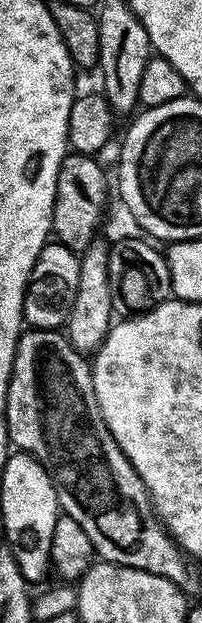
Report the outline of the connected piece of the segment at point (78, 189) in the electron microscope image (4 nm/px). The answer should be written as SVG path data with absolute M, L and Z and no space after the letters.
M68 152L59 164L51 231L54 240L82 255L100 236L99 224L107 209L107 173L90 153Z

